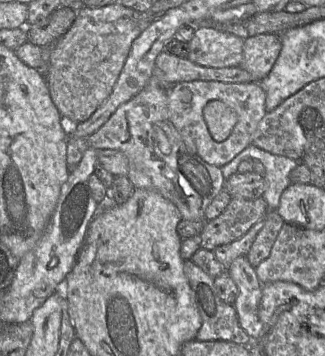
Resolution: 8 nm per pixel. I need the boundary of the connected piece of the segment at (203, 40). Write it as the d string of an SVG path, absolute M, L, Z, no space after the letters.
M197 25L188 42L187 58L195 64L211 68L239 66L243 59L244 39L212 26Z

